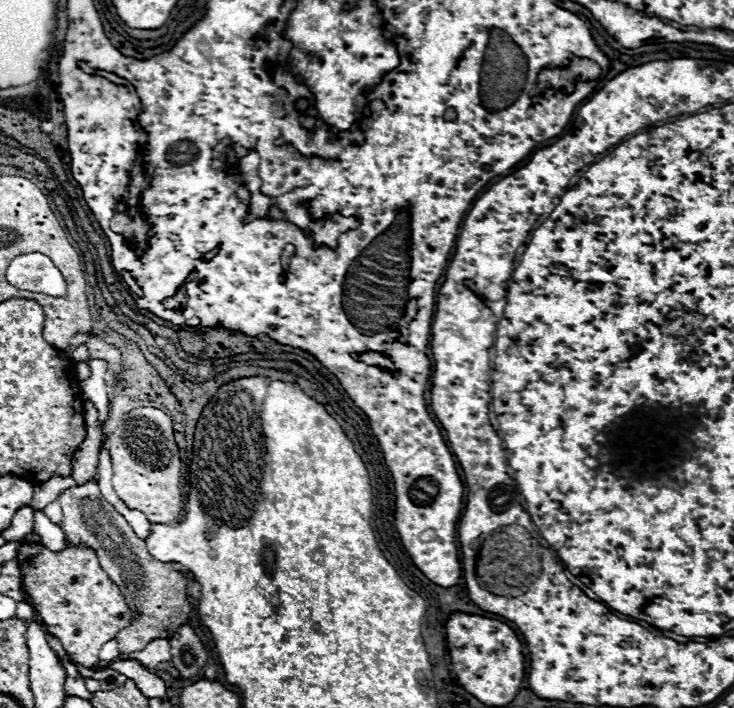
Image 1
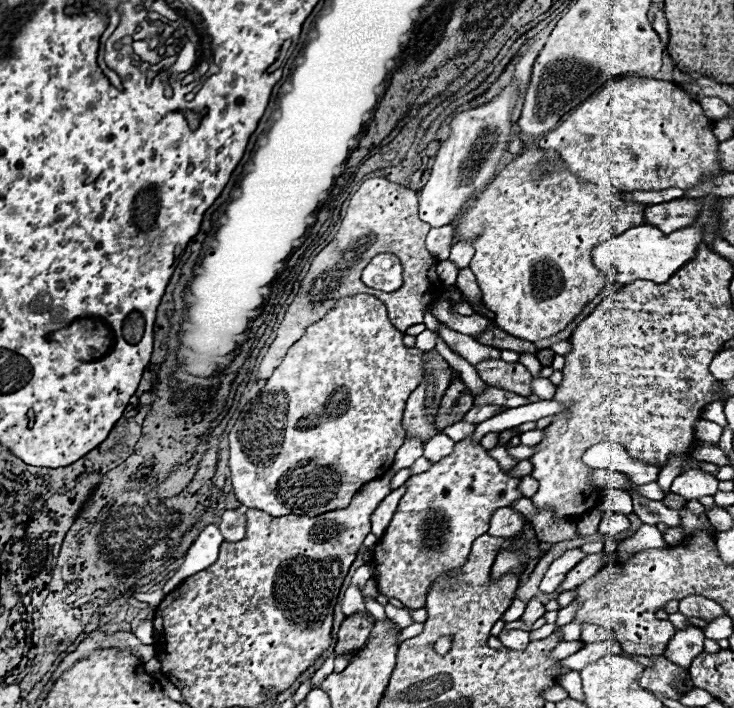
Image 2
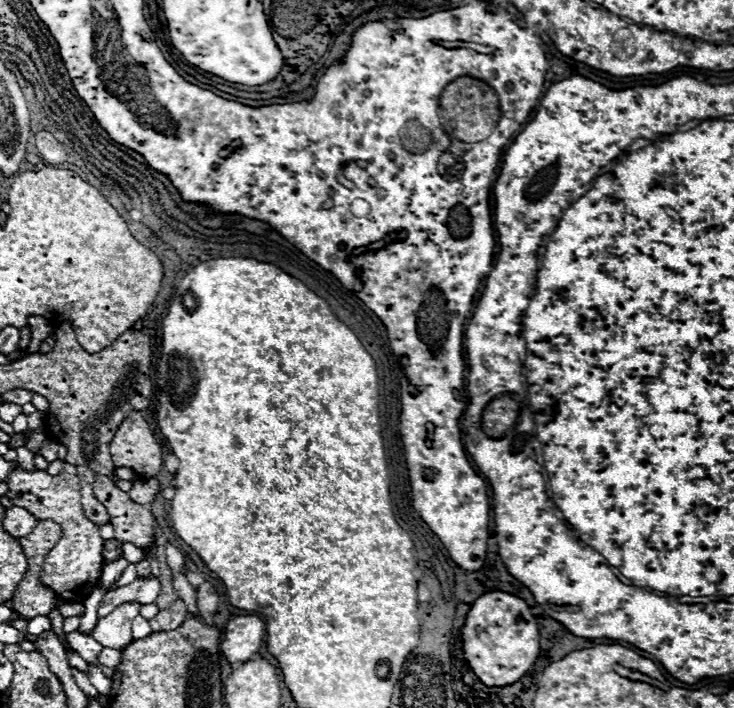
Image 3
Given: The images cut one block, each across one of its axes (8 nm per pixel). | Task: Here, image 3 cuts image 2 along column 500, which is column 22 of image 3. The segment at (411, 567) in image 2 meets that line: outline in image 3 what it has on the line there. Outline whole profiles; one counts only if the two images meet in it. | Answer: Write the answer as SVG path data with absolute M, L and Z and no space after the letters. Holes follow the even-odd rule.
M64 462L62 472L58 476L50 476L44 470L26 472L18 466L8 476L6 482L10 486L10 492L6 496L16 506L28 508L28 512L32 512L32 516L36 516L38 520L54 520L56 524L60 524L62 536L60 536L60 542L46 556L46 568L42 570L42 576L40 576L42 584L52 588L62 600L84 602L88 594L94 590L96 580L102 572L104 540L98 534L98 526L84 516L76 468ZM30 478L42 478L42 480L30 480Z

